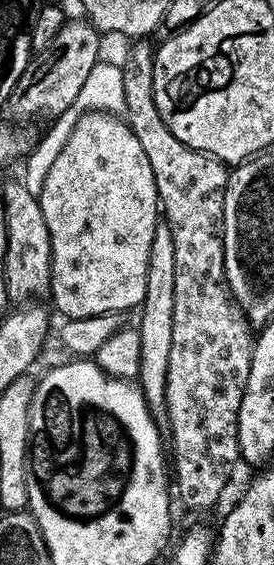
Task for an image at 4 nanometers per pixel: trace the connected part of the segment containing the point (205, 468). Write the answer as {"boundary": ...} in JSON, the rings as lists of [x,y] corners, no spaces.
{"boundary":[[[138,40],[130,47],[130,61],[128,68],[123,69],[124,76],[124,121],[132,128],[136,140],[140,140],[140,148],[144,148],[144,156],[148,156],[148,164],[152,164],[152,176],[156,180],[158,189],[158,201],[161,213],[164,215],[164,224],[172,232],[172,244],[176,248],[176,304],[172,307],[172,352],[168,352],[168,376],[166,377],[166,415],[170,422],[171,438],[168,440],[174,444],[172,450],[172,474],[176,479],[176,498],[183,502],[190,510],[200,510],[204,506],[210,506],[226,490],[230,482],[230,473],[234,465],[239,465],[240,455],[238,453],[238,413],[240,412],[240,400],[244,400],[244,388],[248,384],[248,372],[252,364],[252,352],[254,351],[255,335],[252,333],[250,319],[238,309],[237,302],[230,297],[230,288],[226,285],[226,273],[224,272],[224,244],[222,243],[222,213],[224,212],[224,192],[226,191],[226,180],[228,177],[227,163],[211,154],[201,154],[198,150],[188,148],[160,120],[160,112],[156,108],[154,99],[154,52],[155,47],[149,46],[149,41]]]}

